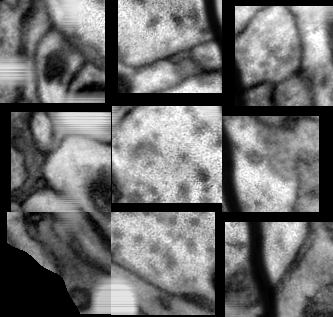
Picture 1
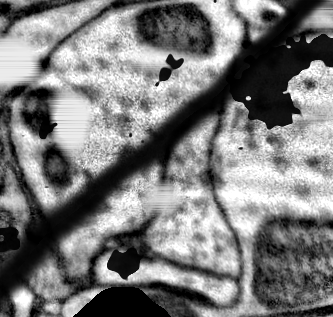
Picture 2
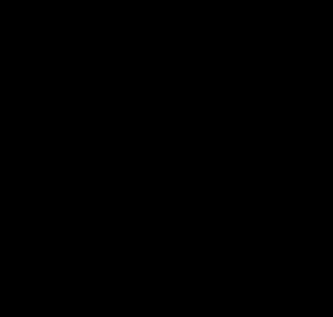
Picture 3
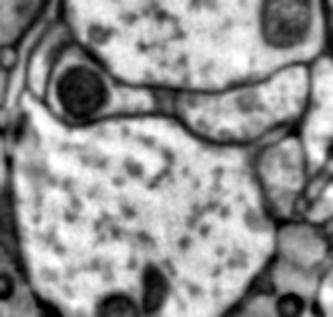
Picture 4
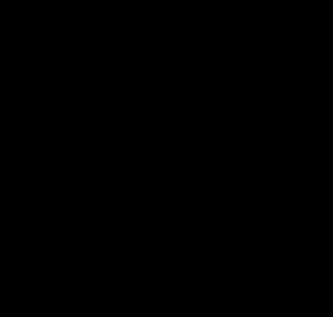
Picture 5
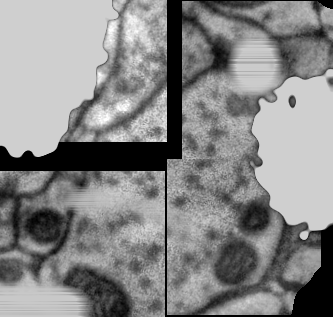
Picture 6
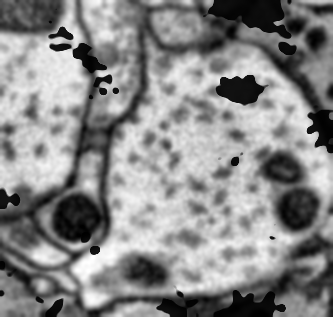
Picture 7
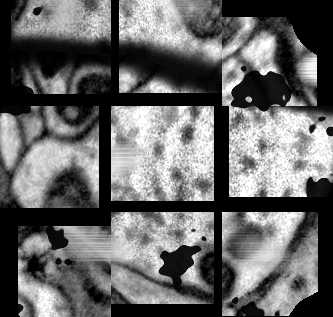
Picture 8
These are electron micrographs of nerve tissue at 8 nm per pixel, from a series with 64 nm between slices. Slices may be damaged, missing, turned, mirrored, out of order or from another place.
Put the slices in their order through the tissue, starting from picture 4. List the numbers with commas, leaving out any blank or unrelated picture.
4, 7, 1, 8, 2, 6

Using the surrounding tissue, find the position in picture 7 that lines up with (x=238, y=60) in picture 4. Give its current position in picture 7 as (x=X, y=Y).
(x=65, y=58)

